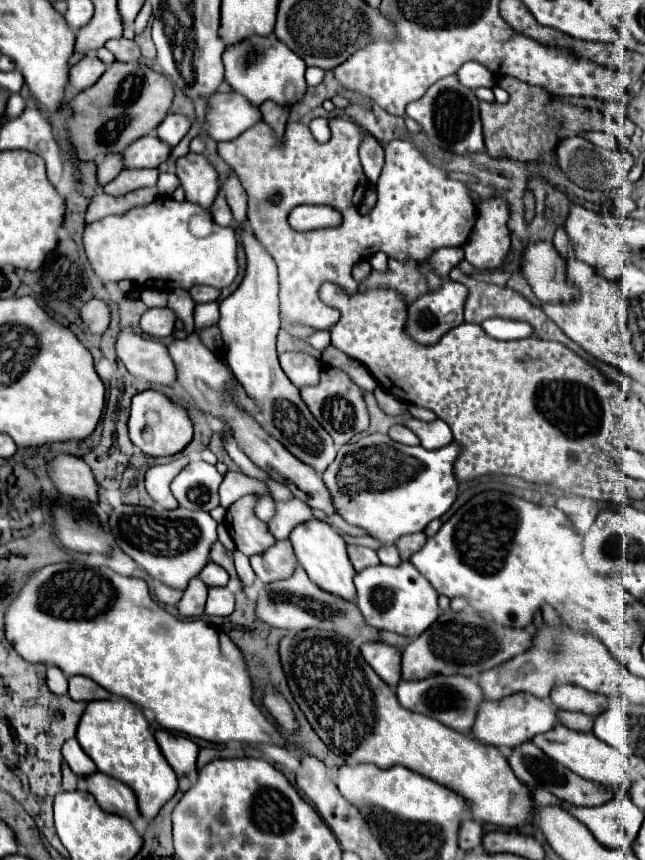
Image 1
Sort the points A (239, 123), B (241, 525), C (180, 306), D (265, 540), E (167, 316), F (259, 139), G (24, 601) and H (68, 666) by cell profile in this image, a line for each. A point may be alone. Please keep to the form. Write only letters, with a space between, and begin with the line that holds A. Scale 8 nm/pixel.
A
B D
C
E
F
G H

